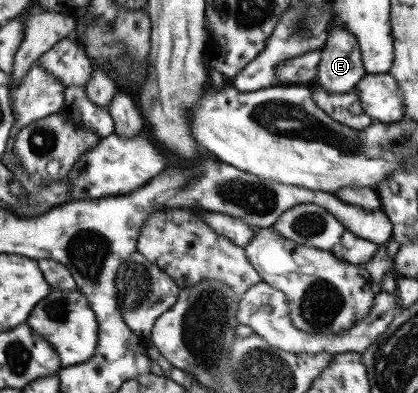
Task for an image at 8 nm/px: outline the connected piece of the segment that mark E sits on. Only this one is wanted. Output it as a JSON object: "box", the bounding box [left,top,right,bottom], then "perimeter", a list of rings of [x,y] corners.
{"box":[313,26,363,94],"perimeter":[[[328,26],[328,36],[320,48],[320,60],[313,84],[328,94],[355,88],[363,69],[358,43],[353,34],[339,26]]]}

